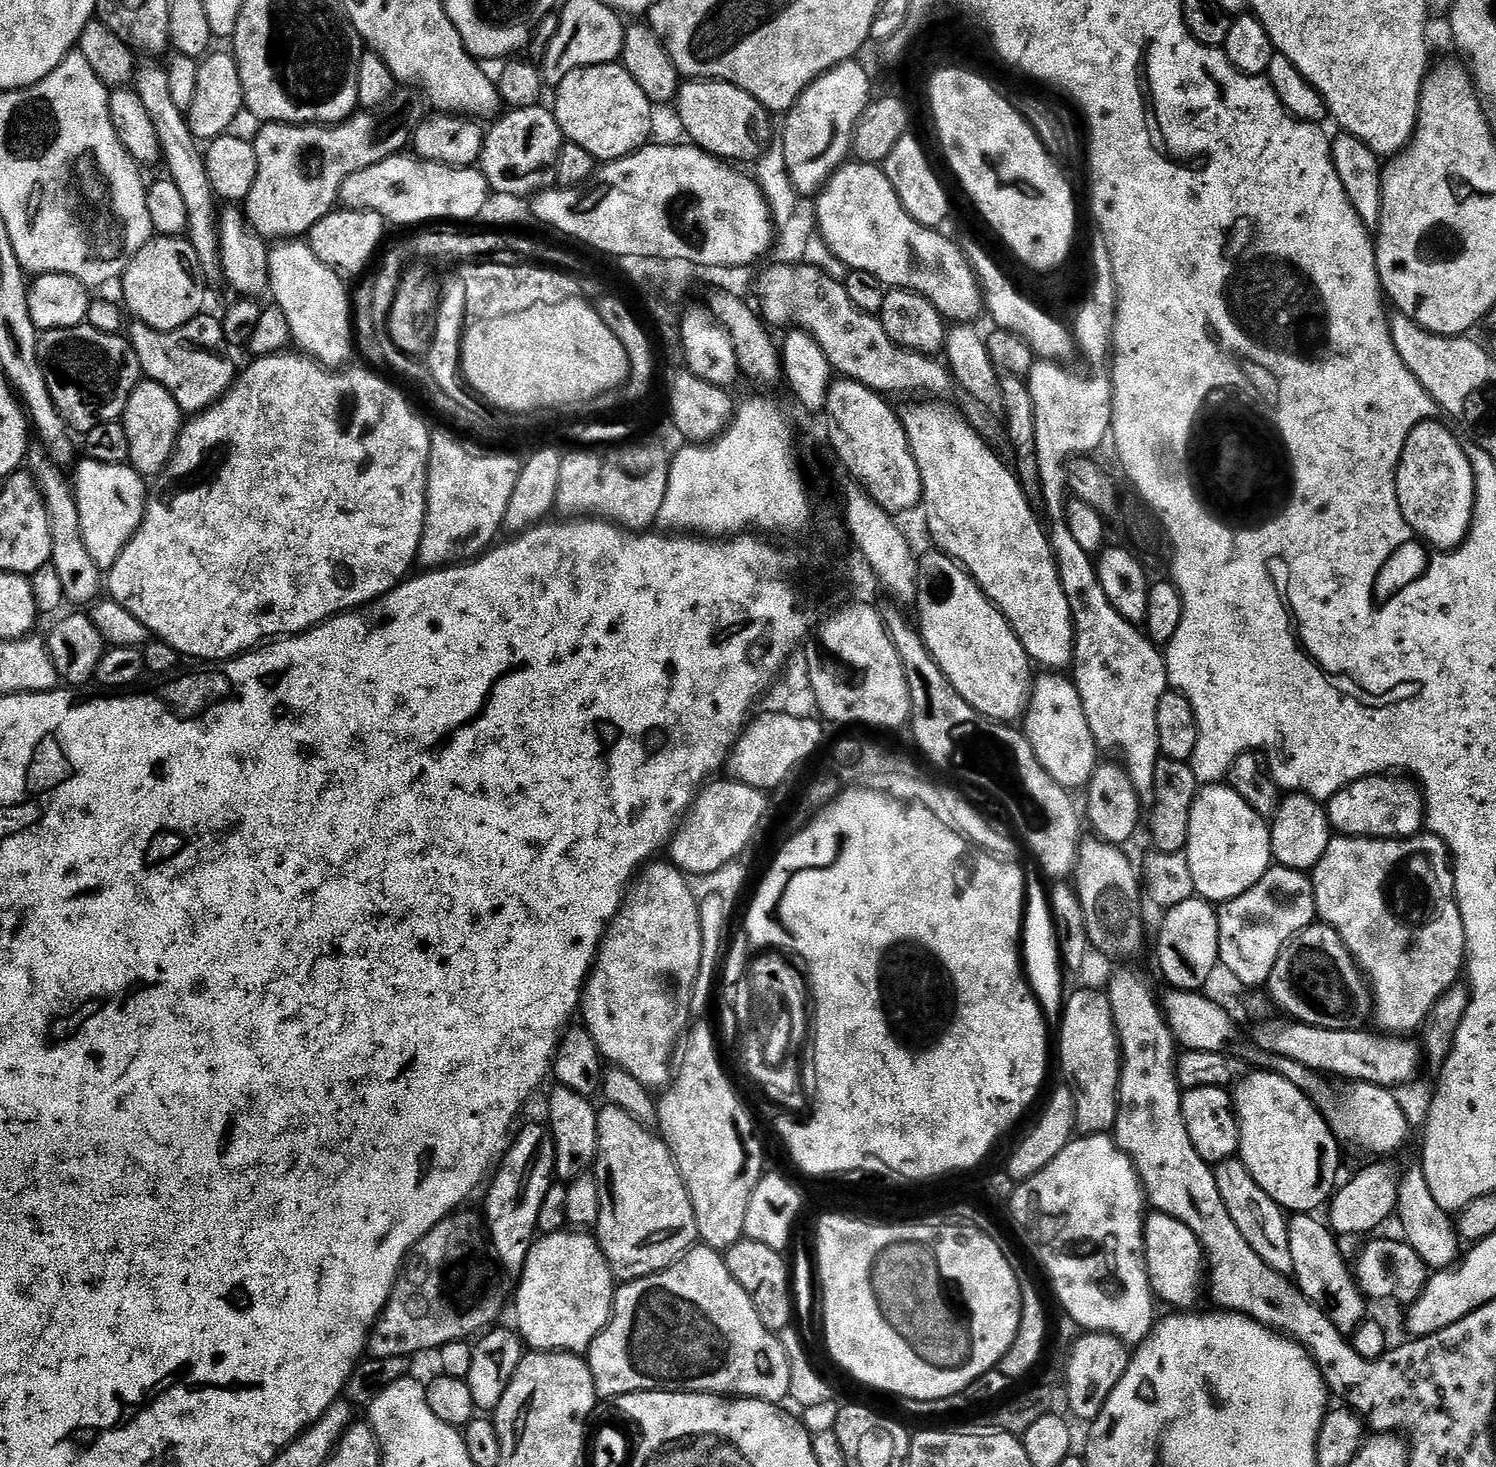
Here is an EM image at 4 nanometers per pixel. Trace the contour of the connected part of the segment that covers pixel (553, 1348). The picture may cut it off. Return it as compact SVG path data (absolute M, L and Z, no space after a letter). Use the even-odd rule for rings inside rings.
M561 1230L552 1232L548 1235L541 1235L539 1239L533 1243L529 1250L528 1257L525 1260L523 1272L518 1277L520 1289L516 1292L516 1324L518 1335L529 1349L537 1352L575 1352L584 1354L588 1351L588 1345L594 1342L594 1338L600 1331L608 1325L608 1320L612 1316L612 1302L614 1299L614 1277L612 1268L608 1265L608 1259L604 1257L604 1251L600 1249L600 1241L595 1235L589 1234L584 1230Z

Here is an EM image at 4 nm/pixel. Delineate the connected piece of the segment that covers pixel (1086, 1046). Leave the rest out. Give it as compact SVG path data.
M1080 988L1072 997L1063 1001L1060 1024L1060 1064L1076 1100L1075 1131L1080 1134L1104 1134L1116 1122L1116 1098L1120 1095L1120 1040L1112 1017L1112 1007L1107 991Z

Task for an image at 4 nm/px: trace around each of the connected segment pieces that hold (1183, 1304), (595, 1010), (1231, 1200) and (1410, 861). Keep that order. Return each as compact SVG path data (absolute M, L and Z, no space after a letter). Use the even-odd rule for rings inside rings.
M1149 1211L1144 1217L1144 1264L1148 1268L1148 1282L1157 1299L1173 1304L1176 1310L1192 1310L1197 1307L1196 1299L1200 1296L1200 1275L1206 1272L1206 1257L1200 1239L1178 1218L1169 1212Z
M671 862L656 863L649 863L639 873L620 905L620 913L607 925L600 949L596 951L596 963L582 993L582 1024L594 1038L601 1057L609 1065L626 1070L630 1078L649 1090L667 1088L674 1075L673 1061L671 1064L668 1059L672 1056L676 1039L678 1044L690 1024L689 1008L699 976L703 948L700 906L697 894L695 896L688 885L689 877Z
M1225 1158L1215 1165L1216 1181L1218 1182L1218 1194L1222 1194L1222 1202L1234 1218L1234 1226L1242 1230L1242 1238L1250 1242L1250 1250L1270 1266L1275 1272L1291 1273L1292 1259L1290 1258L1290 1234L1288 1233L1288 1220L1285 1209L1275 1204L1254 1182L1250 1170L1246 1170L1244 1163L1238 1158Z
M1336 834L1326 846L1326 854L1322 854L1315 868L1311 869L1310 879L1317 917L1344 939L1344 945L1356 957L1360 971L1366 974L1374 1016L1376 1012L1375 1027L1384 1034L1412 1034L1415 1028L1417 1031L1430 1014L1434 1002L1438 1002L1438 998L1461 979L1466 964L1464 927L1456 901L1456 882L1448 845L1431 834L1407 838ZM1403 864L1408 864L1410 871L1425 876L1428 884L1411 884L1408 880L1391 884L1392 875Z

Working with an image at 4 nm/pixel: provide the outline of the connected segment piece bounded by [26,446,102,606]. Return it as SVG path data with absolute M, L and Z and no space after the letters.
M32 446L26 457L27 467L42 490L46 510L50 518L50 534L52 535L51 563L58 570L58 578L62 578L62 590L65 601L72 606L91 605L102 592L102 570L90 558L90 550L86 550L86 542L82 538L82 522L76 505L76 493L73 485L64 477L65 469L54 463L52 457L43 447Z

